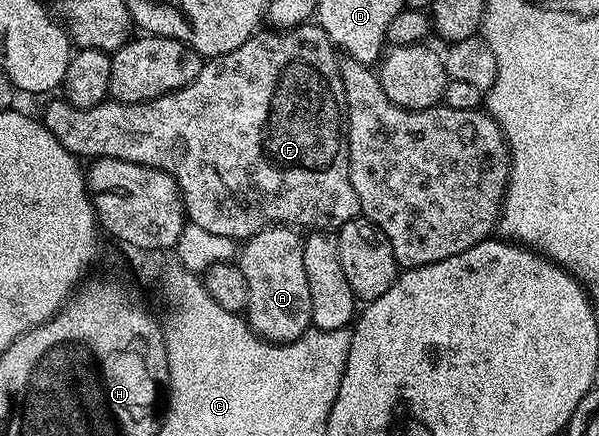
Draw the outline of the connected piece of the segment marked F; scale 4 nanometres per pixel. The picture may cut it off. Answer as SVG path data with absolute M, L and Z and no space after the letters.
M307 21L296 27L285 29L259 29L255 31L252 38L244 41L244 45L240 45L240 49L207 58L202 64L196 81L192 81L172 93L143 103L107 101L91 107L77 107L64 97L54 97L58 99L52 100L43 109L42 115L40 114L40 122L48 129L48 133L52 133L52 137L56 137L56 141L60 141L60 145L64 145L64 149L68 149L83 160L119 159L166 171L173 177L180 189L182 206L186 208L187 220L200 225L203 229L208 229L211 233L219 234L221 237L245 241L263 231L265 227L275 225L293 225L298 229L303 229L302 227L306 227L305 229L337 229L348 221L359 218L360 215L356 189L352 189L350 180L348 137L346 136L346 98L344 97L342 78L338 72L339 62L336 48L330 42L328 33L324 33L324 29L319 27L317 22Z

